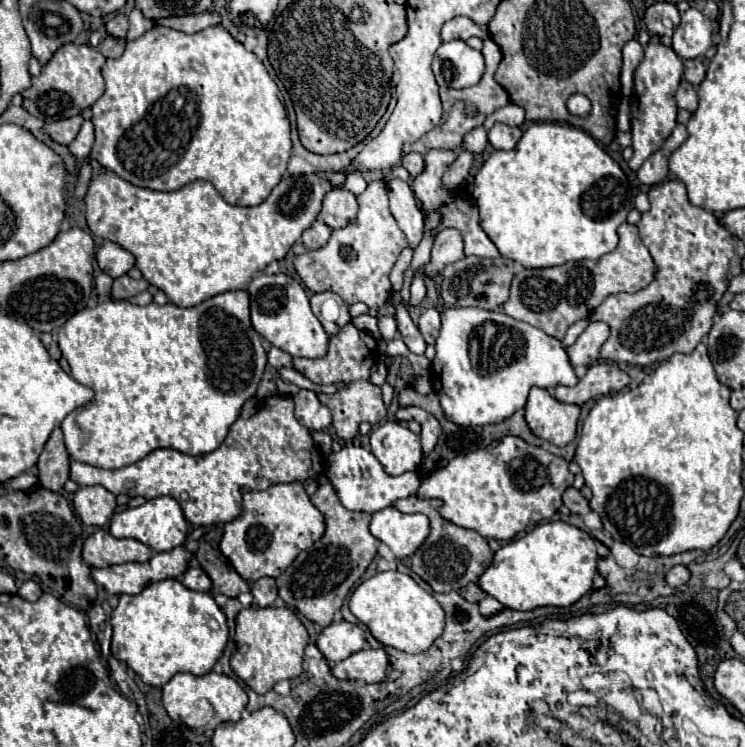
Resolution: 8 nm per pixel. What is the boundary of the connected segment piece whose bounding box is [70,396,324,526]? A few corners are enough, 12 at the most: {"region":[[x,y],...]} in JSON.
{"region":[[290,396],[238,418],[224,444],[154,450],[78,486],[172,496],[196,526],[230,522],[244,492],[324,472]]}

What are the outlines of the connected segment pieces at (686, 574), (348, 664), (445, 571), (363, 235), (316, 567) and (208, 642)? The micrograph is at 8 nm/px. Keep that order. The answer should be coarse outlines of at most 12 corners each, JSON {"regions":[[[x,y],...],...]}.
{"regions":[[[682,564],[666,574],[666,582],[674,588],[690,580],[690,570]],[[360,650],[332,666],[338,680],[380,682],[388,656]],[[398,500],[430,518],[402,562],[434,592],[460,590],[492,564],[486,538],[440,514],[442,500]],[[370,182],[358,218],[294,256],[308,290],[378,310],[408,242],[388,188]],[[326,478],[326,532],[276,578],[286,606],[332,624],[380,540]],[[122,594],[112,654],[144,684],[208,674],[228,642],[212,594]]]}

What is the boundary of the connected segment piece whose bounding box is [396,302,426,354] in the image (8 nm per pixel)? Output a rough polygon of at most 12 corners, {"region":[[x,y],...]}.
{"region":[[406,302],[396,306],[402,340],[414,354],[424,354],[420,330],[412,322]]}

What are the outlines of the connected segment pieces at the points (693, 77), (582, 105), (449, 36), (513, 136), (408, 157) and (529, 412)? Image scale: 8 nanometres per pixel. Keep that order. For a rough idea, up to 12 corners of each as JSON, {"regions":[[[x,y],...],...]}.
{"regions":[[[684,60],[684,78],[698,86],[706,76],[702,60]],[[584,94],[568,100],[568,110],[576,116],[590,112],[590,100]],[[458,16],[442,26],[442,40],[486,38],[470,18]],[[496,122],[488,140],[496,150],[512,150],[522,136],[518,126]],[[416,152],[402,156],[402,166],[410,176],[424,170],[424,158]],[[532,388],[530,430],[556,446],[574,440],[580,406]]]}

